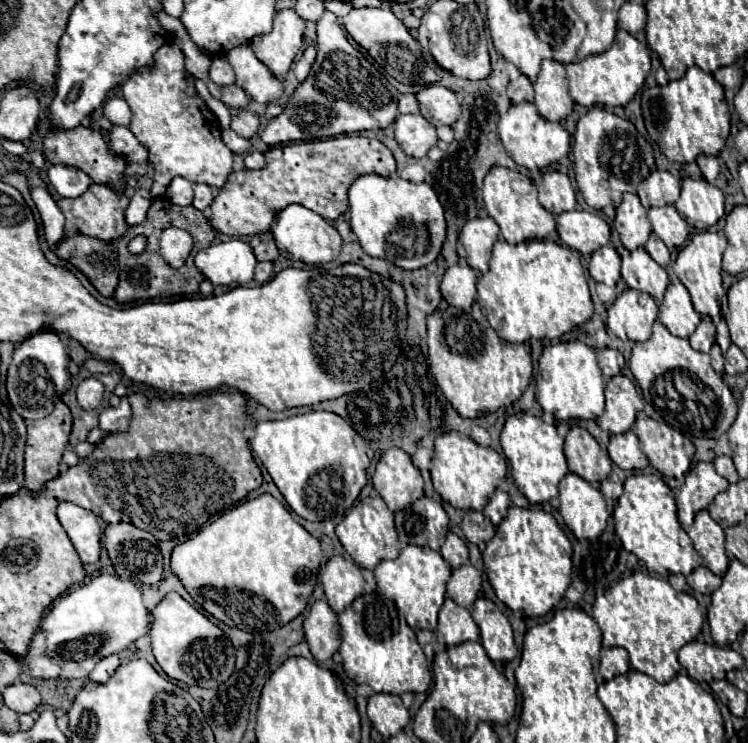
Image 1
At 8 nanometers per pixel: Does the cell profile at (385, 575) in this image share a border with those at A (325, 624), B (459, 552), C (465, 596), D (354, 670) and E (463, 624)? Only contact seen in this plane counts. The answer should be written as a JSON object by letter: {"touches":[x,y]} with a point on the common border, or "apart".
{"A":"apart","B":{"touches":[444,559]},"C":{"touches":[446,583]},"D":{"touches":[397,609]},"E":{"touches":[437,615]}}

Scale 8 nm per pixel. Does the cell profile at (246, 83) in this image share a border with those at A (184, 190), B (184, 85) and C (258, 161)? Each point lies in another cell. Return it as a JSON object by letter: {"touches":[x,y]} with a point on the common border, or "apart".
{"A":"apart","B":"apart","C":"apart"}

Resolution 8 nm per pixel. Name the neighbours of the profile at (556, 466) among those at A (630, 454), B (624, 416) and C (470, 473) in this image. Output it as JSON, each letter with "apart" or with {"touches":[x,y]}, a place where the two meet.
{"A":"apart","B":"apart","C":{"touches":[508,464]}}

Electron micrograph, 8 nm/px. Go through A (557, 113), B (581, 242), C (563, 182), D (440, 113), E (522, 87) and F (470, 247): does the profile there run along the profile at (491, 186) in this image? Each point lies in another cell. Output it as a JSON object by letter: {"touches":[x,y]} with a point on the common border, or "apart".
{"A":"apart","B":{"touches":[555,225]},"C":{"touches":[541,204]},"D":"apart","E":"apart","F":{"touches":[494,222]}}

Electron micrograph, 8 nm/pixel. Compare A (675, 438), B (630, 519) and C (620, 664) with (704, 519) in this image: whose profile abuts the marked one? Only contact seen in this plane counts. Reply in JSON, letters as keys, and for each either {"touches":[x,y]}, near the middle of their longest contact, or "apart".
{"A":"apart","B":{"touches":[693,546]},"C":"apart"}

